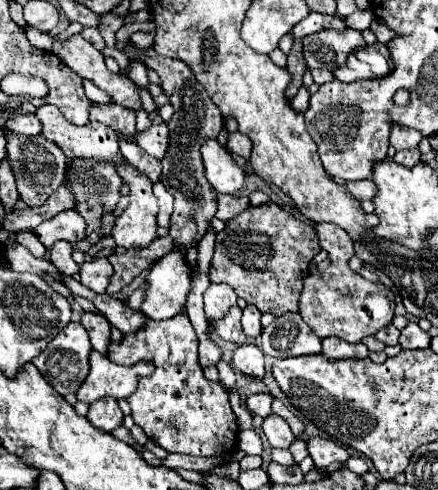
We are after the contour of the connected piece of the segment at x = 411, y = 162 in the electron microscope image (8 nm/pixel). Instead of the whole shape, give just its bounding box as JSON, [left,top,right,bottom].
[394,149,422,167]

